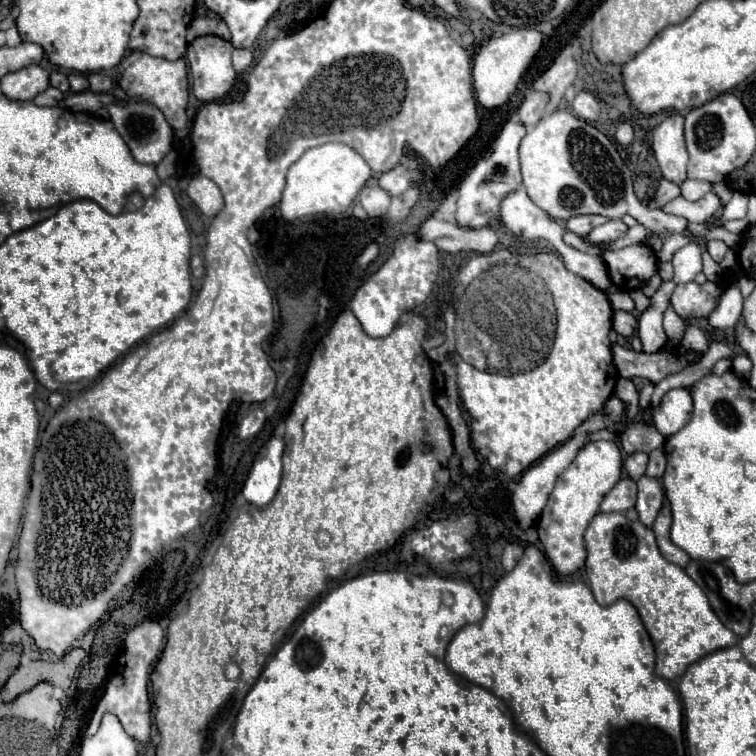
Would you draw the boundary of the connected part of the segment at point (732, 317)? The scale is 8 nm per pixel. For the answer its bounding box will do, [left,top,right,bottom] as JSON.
[708,278,742,330]

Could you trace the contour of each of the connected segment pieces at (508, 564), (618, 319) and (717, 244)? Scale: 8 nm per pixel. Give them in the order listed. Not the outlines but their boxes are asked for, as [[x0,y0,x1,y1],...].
[[502,544,524,570],[614,310,638,338],[708,240,728,262]]

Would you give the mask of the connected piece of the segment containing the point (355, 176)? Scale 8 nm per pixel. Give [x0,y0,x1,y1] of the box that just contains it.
[280,144,372,222]

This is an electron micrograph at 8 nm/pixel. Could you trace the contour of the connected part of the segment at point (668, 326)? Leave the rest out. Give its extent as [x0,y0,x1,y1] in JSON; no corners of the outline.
[664,308,686,340]

